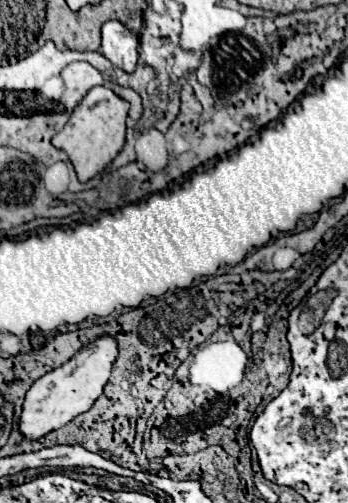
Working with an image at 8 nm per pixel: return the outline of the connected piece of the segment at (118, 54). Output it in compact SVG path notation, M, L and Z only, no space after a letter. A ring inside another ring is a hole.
M117 20L105 22L101 34L103 34L103 44L101 44L103 56L107 56L113 62L113 66L121 68L123 72L133 72L139 58L138 36Z

